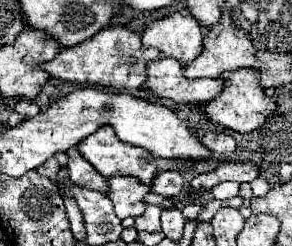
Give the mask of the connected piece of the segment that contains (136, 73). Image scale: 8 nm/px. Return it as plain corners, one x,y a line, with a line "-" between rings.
109,26
103,28
103,32
95,34
91,40
85,40
71,48
61,48
53,60
43,64
43,70
59,80
97,84
105,88
115,88
119,92
137,90
143,88
143,82
147,80
145,64
161,58
161,52
157,48
145,48
141,44
141,38
141,32
129,30
127,26

